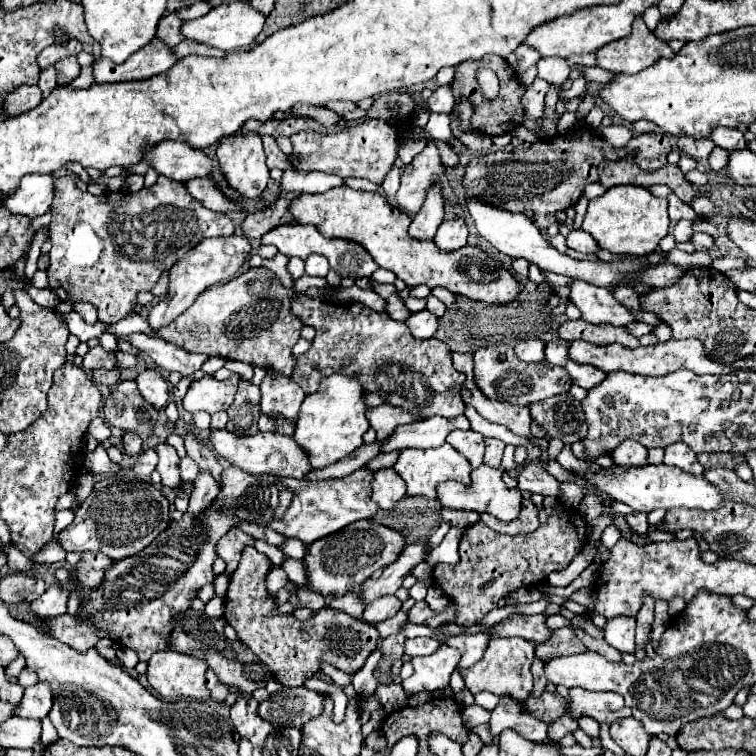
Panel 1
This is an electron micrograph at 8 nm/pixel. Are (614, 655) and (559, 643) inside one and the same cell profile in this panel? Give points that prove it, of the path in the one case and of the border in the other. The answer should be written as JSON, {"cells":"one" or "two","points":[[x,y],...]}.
{"cells":"two","points":[[570,626],[573,627],[573,629],[575,629],[577,637],[581,639],[585,647],[588,648],[588,651]]}

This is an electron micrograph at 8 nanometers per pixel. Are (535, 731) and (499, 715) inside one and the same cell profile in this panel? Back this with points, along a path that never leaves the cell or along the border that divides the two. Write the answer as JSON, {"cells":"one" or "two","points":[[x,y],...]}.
{"cells":"one","points":[[533,736]]}

